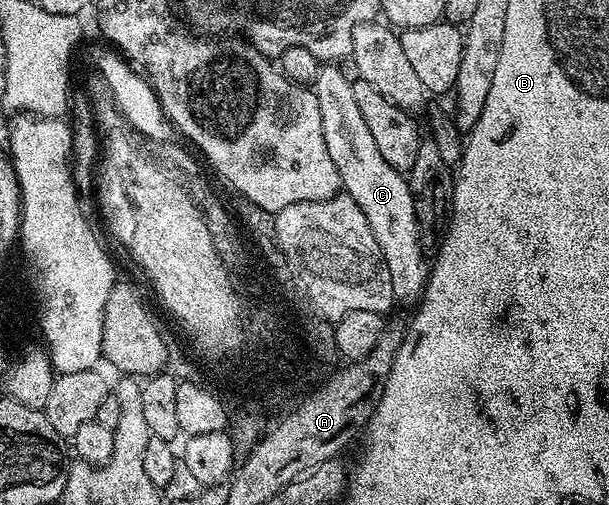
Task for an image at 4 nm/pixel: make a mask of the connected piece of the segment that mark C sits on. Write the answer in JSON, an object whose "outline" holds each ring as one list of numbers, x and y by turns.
{"outline":[[323,64,312,88,320,107,320,127,324,131,328,155,332,155,332,163,336,163,342,189,356,199,356,205,364,211,364,219,368,219,372,227,372,235,376,235,376,243,380,243,380,251,392,275,395,302,418,303,426,290,431,266,428,257,426,261,422,254,423,234,418,228,410,182,380,155,380,147,376,147,376,139,372,139,372,131,368,131,368,123,364,123,364,115,360,115,360,107,356,104,354,82,340,75,337,64]]}

